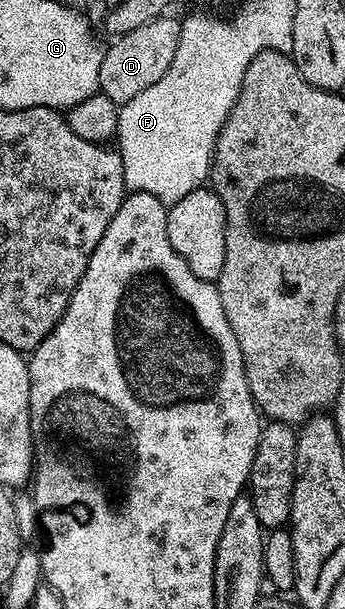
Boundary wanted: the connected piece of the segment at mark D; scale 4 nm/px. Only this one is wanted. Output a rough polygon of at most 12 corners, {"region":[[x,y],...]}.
{"region":[[172,20],[143,26],[101,59],[117,106],[153,87],[179,42]]}

